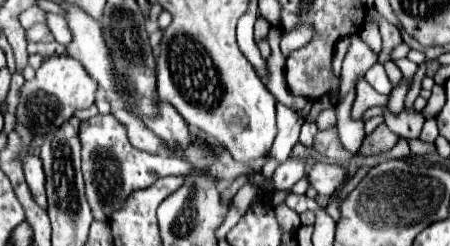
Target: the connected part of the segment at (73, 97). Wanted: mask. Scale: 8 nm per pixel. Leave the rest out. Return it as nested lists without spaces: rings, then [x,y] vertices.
[[[62,54],[50,56],[42,62],[36,70],[36,78],[26,82],[20,92],[20,106],[18,106],[18,120],[32,128],[34,136],[46,136],[52,126],[64,124],[76,110],[90,108],[96,96],[96,82],[88,76],[88,72],[78,64],[78,60]]]

